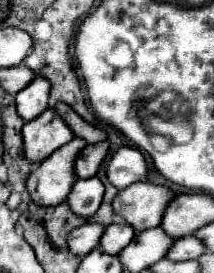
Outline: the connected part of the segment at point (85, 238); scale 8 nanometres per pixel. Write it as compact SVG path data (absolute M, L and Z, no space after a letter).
M86 222L84 226L72 230L70 240L68 240L70 250L76 256L86 256L90 250L94 250L100 244L100 238L102 238L104 230L106 230L106 226L96 224L96 222Z

